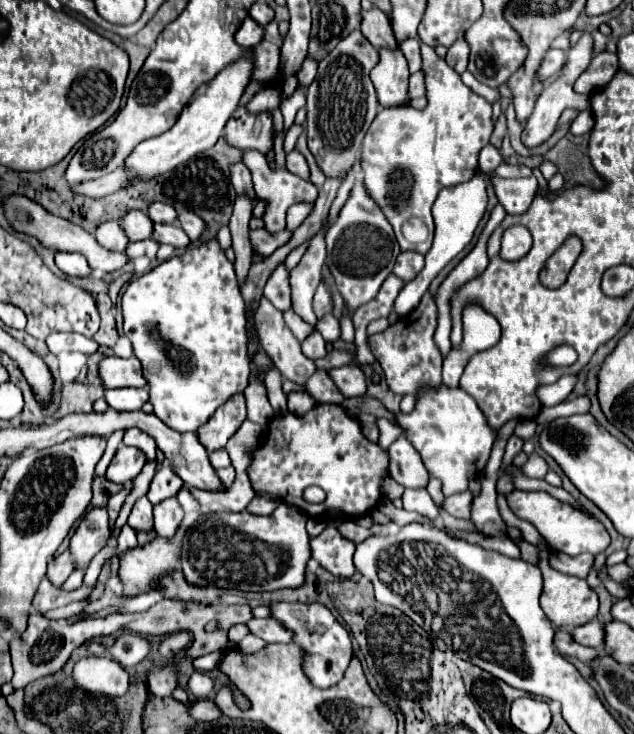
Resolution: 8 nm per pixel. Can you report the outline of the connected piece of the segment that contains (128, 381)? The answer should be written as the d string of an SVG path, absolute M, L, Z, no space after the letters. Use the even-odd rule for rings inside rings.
M104 357L98 369L100 381L104 389L116 387L144 387L146 379L142 377L142 367L136 357L120 359L120 357Z

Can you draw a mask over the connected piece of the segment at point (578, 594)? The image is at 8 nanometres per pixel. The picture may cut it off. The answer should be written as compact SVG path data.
M540 551L540 571L544 575L544 589L540 597L540 607L546 613L546 617L554 623L554 627L562 629L574 629L578 625L588 623L590 619L596 617L598 613L598 597L596 593L586 585L584 579L572 577L572 575L562 575L548 565L548 551Z

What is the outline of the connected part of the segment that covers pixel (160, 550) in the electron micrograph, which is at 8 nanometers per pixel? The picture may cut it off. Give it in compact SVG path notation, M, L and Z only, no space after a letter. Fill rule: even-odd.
M182 527L174 539L156 537L144 547L126 551L120 561L120 581L124 585L124 595L140 595L154 589L154 581L164 573L172 571L176 565L176 551L182 543Z

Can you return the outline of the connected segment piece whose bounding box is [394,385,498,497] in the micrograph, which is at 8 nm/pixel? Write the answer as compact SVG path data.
M442 385L438 391L420 393L418 403L412 413L394 413L398 425L404 429L406 439L420 453L430 475L442 481L444 497L468 489L470 477L476 477L484 471L498 431L492 429L476 405L474 397L462 389L450 389Z

